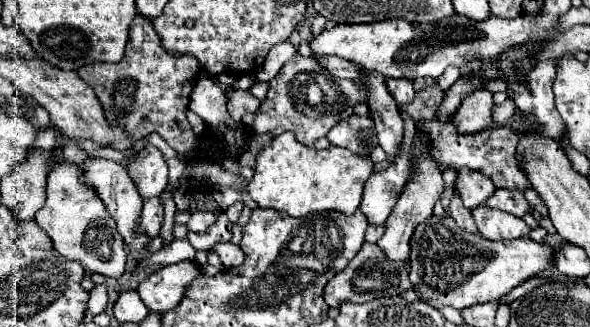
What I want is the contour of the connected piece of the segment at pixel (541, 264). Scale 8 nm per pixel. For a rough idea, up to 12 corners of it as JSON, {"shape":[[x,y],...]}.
{"shape":[[431,216],[409,280],[433,308],[499,300],[553,266],[529,238],[491,242]]}

